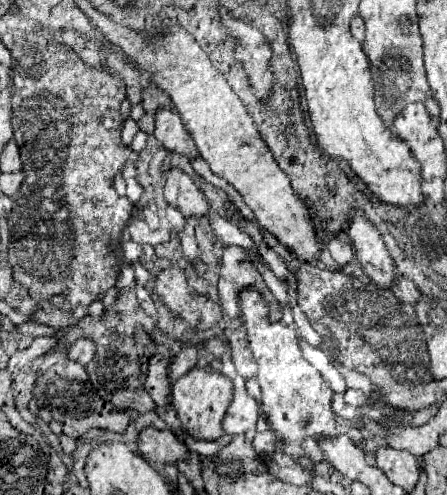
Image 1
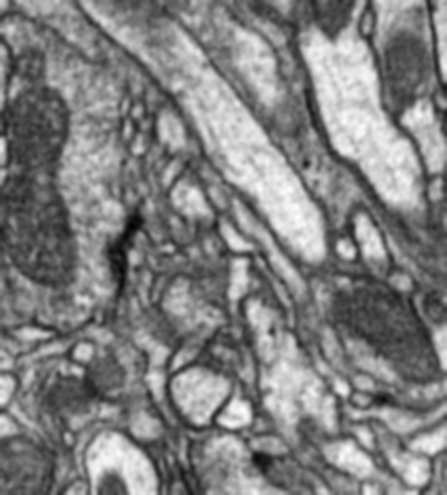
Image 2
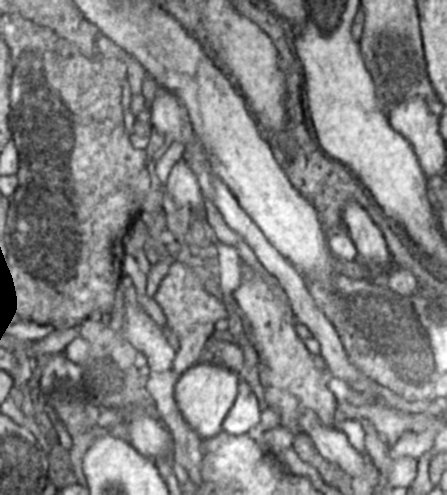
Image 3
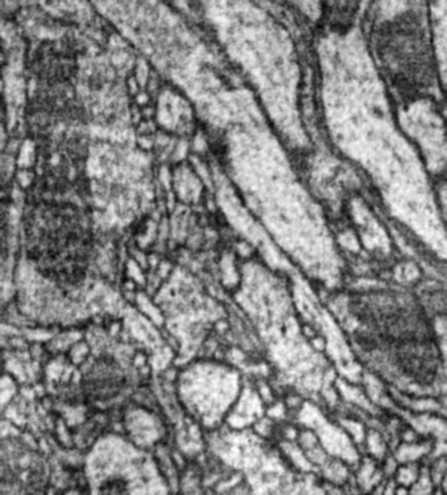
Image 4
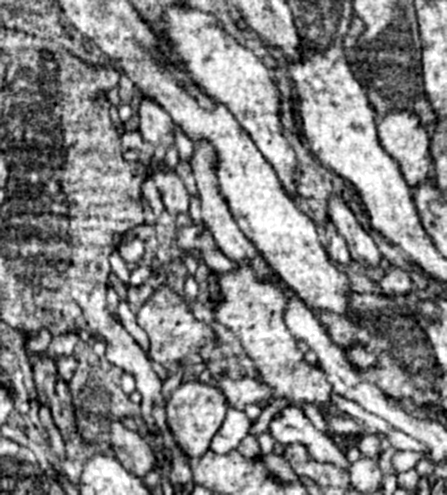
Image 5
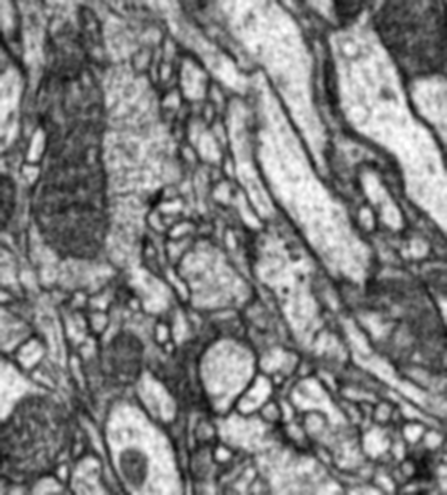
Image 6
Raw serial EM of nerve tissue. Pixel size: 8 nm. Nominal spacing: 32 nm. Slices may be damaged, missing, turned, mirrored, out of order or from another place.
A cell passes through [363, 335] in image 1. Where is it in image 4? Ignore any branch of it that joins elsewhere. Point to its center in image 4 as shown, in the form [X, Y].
[372, 308]

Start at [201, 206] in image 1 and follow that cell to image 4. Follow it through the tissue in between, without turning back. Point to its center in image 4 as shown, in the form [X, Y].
[186, 184]

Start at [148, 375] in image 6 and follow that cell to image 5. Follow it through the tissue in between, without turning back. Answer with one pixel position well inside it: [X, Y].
[132, 450]

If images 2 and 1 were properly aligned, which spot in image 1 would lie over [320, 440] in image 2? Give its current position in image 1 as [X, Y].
[317, 433]

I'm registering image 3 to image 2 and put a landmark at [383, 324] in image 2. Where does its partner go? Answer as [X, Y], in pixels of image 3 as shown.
[383, 327]

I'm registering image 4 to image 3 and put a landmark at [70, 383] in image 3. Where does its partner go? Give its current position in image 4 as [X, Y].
[73, 387]

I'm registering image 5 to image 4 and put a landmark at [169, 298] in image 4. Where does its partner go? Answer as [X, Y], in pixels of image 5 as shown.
[153, 320]

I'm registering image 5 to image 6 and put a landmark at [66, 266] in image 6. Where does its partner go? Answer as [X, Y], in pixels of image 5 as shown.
[30, 296]

